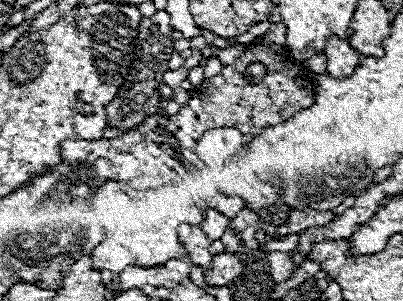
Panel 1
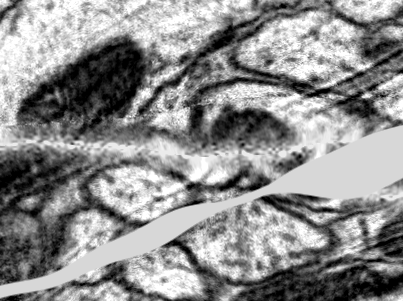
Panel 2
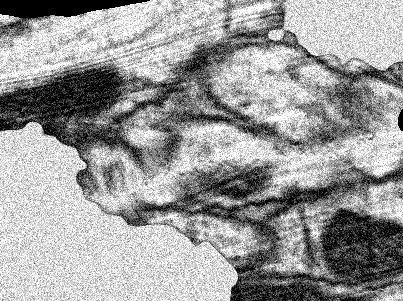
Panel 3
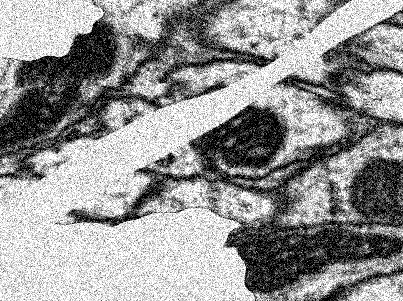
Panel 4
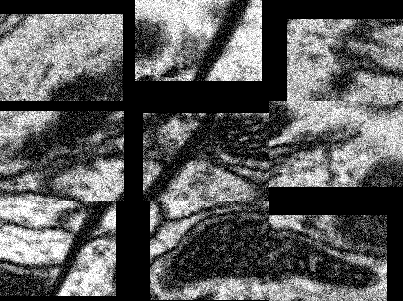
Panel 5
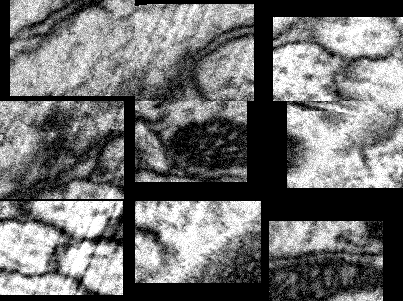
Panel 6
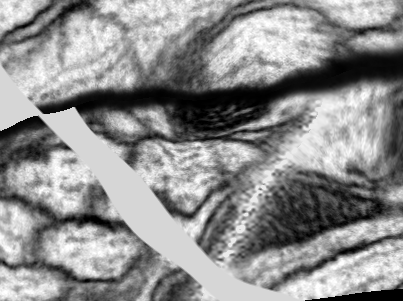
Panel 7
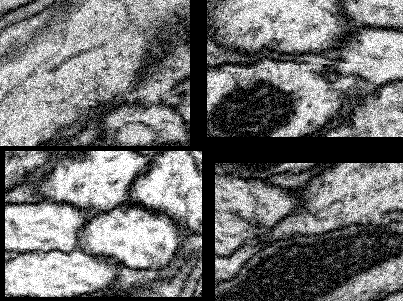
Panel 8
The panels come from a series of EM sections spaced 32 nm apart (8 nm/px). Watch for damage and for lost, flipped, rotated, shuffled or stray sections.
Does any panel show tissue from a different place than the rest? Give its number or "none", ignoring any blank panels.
1

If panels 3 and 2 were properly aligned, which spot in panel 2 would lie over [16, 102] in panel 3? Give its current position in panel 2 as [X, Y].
[46, 104]

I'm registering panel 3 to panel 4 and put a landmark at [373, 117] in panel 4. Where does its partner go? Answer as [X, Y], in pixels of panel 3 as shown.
[348, 164]

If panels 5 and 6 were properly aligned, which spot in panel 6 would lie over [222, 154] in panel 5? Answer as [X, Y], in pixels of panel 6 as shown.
[204, 168]

